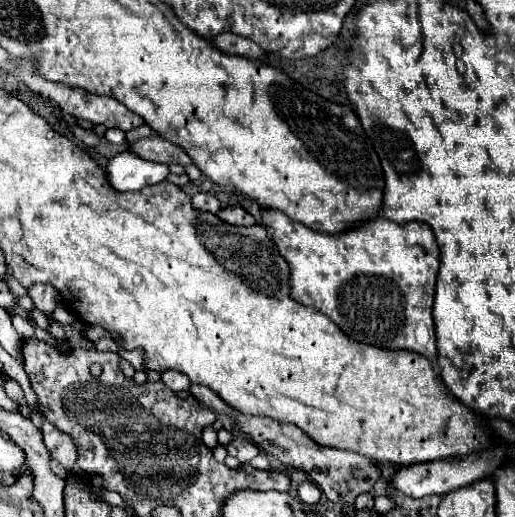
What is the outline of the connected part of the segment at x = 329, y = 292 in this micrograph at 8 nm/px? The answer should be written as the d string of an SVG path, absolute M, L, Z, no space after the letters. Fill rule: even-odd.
M263 208L261 224L273 230L271 238L289 262L289 296L295 302L317 308L357 342L387 350L409 350L431 362L437 360L433 298L439 272L439 248L429 224L419 220L397 224L377 216L339 234L319 234L289 220L275 208ZM419 322L427 326L427 346L419 346L415 340Z

